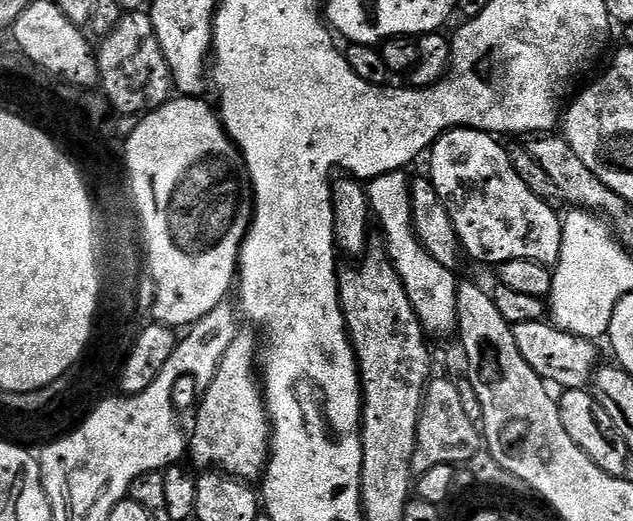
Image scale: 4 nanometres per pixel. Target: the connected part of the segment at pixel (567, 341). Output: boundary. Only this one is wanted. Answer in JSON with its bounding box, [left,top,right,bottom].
[513,320,599,391]

